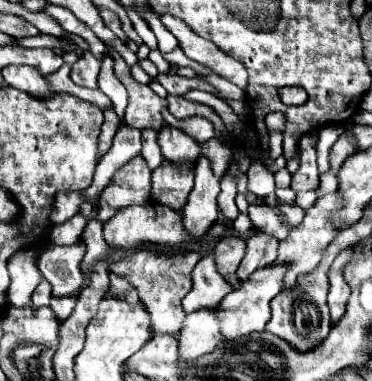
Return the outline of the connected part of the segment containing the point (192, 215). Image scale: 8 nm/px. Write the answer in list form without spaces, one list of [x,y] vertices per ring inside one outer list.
[[[199,156],[195,162],[195,186],[187,198],[183,208],[183,222],[187,232],[199,240],[207,234],[209,226],[217,220],[217,194],[219,194],[219,178],[213,174],[211,160],[207,156]]]

